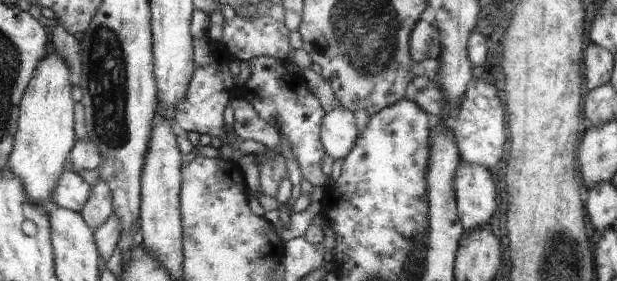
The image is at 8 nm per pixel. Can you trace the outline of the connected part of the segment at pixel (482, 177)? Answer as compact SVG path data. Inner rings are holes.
M461 161L456 169L456 175L454 175L453 188L457 214L465 231L482 226L489 227L488 221L490 221L492 213L496 211L496 187L490 171L482 165L468 165Z

